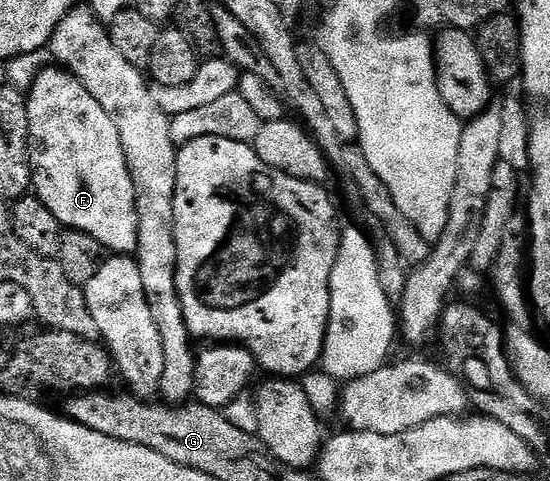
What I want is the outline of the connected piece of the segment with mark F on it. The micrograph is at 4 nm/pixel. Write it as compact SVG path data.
M50 66L35 78L35 86L27 93L29 119L29 161L33 167L32 191L59 218L66 229L74 228L91 234L101 247L113 254L133 254L139 238L139 218L135 206L135 186L119 142L119 130L111 122L111 114L91 98L87 86L60 66Z

